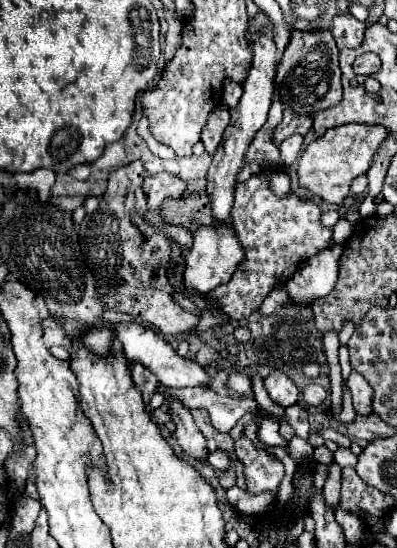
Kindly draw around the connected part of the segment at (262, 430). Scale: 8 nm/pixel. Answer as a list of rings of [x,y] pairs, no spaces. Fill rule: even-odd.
[[[257,417],[259,421],[259,439],[261,443],[265,443],[267,447],[287,447],[287,441],[279,435],[279,423],[269,419],[269,417]]]

